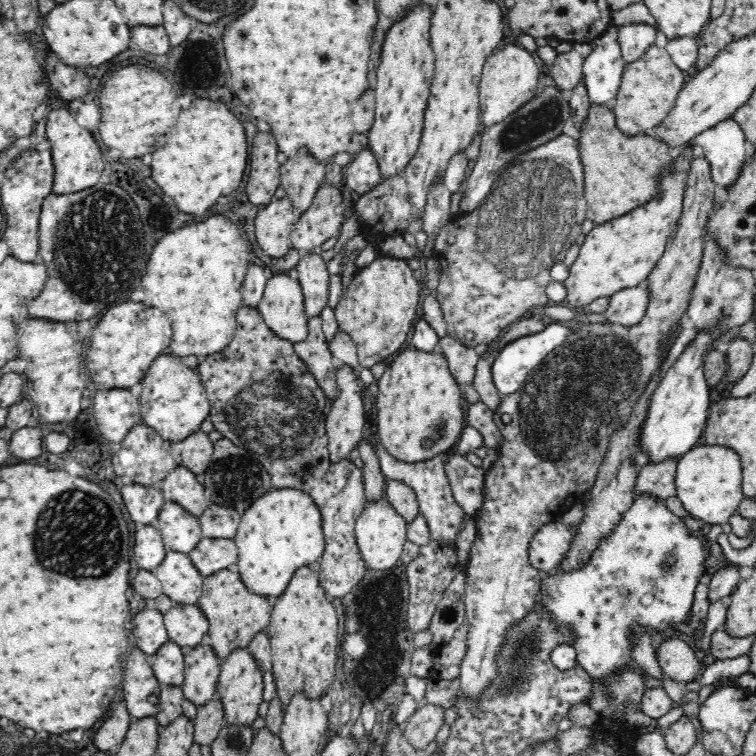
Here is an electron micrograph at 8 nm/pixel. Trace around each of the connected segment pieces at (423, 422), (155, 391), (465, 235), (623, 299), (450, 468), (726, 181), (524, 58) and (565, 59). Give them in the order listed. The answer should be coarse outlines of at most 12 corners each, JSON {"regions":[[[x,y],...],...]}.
{"regions":[[[408,346],[377,380],[377,435],[399,461],[446,453],[464,428],[440,350]],[[182,358],[142,380],[142,422],[167,441],[200,430],[206,387]],[[579,143],[508,164],[436,234],[448,335],[550,302],[586,219]],[[646,281],[610,296],[608,322],[636,326],[648,310]],[[456,453],[446,475],[456,502],[473,516],[484,502],[486,470]],[[732,118],[704,130],[698,145],[711,178],[730,188],[746,161],[745,134]],[[503,44],[484,63],[483,128],[503,122],[537,91],[541,66]],[[593,44],[557,54],[548,75],[562,92],[583,82]]]}

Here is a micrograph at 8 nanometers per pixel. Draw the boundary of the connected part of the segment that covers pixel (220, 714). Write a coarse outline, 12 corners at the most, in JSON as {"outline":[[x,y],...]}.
{"outline":[[220,701],[206,702],[193,720],[193,742],[211,745],[227,725]]}

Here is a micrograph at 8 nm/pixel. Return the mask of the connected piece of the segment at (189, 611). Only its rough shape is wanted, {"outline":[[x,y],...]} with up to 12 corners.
{"outline":[[176,603],[163,616],[169,640],[202,644],[209,621],[197,604]]}

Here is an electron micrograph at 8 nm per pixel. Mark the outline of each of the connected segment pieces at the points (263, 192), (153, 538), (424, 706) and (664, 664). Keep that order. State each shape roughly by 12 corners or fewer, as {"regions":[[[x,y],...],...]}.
{"regions":[[[258,132],[250,148],[246,194],[273,200],[281,170],[276,138]],[[157,526],[136,530],[134,558],[154,571],[167,548]],[[422,703],[402,725],[416,751],[444,726],[446,709]],[[672,638],[654,651],[679,684],[698,680],[702,664],[686,642]]]}

